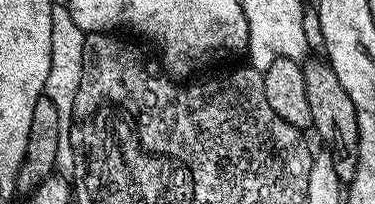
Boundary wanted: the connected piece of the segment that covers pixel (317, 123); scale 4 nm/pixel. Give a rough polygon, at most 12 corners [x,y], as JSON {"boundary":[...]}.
{"boundary":[[303,63],[311,127],[339,182],[357,173],[357,109],[331,64]]}

